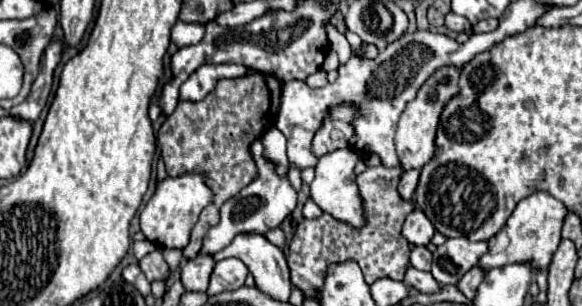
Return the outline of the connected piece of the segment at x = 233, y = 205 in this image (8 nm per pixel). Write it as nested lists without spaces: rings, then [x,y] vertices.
[[[255,139],[251,143],[249,151],[251,151],[251,157],[257,165],[257,177],[245,189],[241,189],[237,195],[233,195],[231,199],[227,199],[221,205],[221,221],[205,233],[203,247],[201,247],[199,255],[213,255],[213,253],[221,251],[223,247],[227,247],[231,243],[233,235],[237,235],[237,233],[261,233],[261,235],[265,235],[269,229],[279,227],[283,223],[283,219],[287,215],[291,215],[295,205],[297,205],[297,193],[289,185],[287,177],[281,179],[279,175],[273,175],[273,163],[265,163],[265,159],[261,155],[261,141],[259,139]]]

